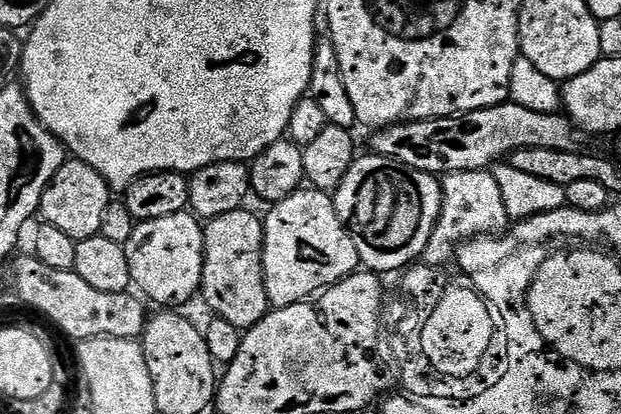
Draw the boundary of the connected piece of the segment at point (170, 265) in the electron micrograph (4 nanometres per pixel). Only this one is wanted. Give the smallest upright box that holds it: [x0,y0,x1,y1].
[125,210,205,306]

